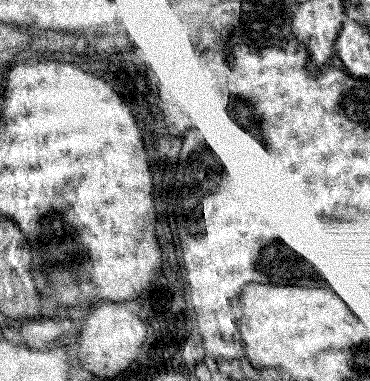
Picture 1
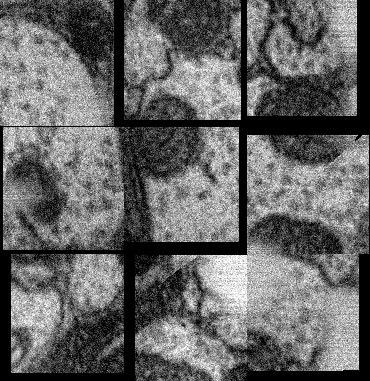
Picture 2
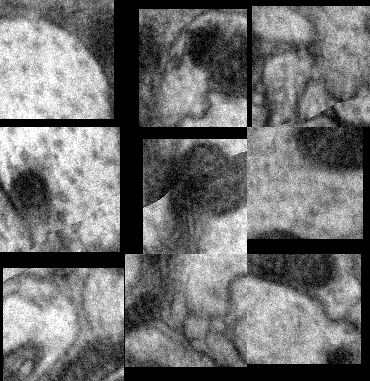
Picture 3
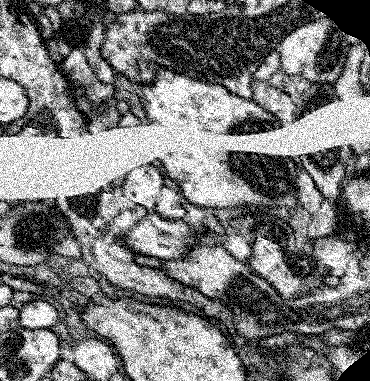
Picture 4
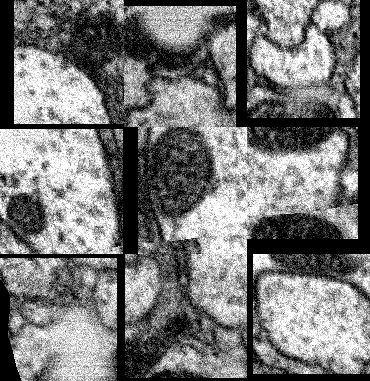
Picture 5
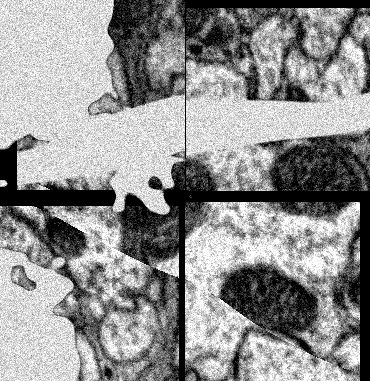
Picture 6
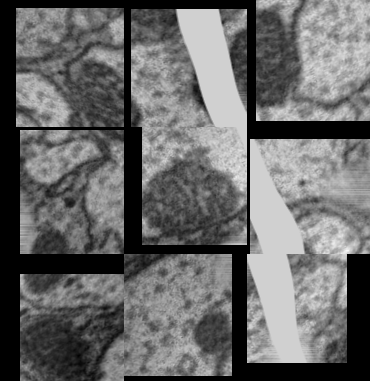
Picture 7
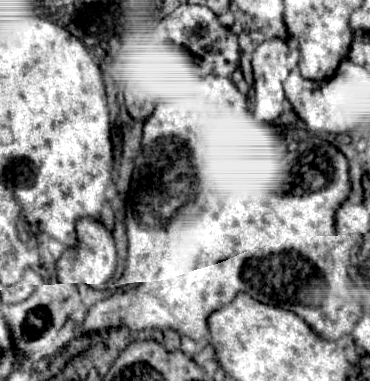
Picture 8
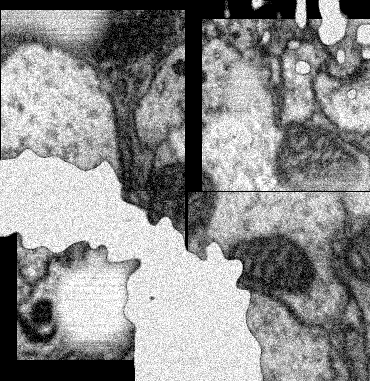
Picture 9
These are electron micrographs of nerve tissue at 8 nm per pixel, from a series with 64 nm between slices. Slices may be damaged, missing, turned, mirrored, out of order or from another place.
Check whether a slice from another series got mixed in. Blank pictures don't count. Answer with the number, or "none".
4

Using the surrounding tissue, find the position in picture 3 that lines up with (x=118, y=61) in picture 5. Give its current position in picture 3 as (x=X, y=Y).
(x=153, y=69)

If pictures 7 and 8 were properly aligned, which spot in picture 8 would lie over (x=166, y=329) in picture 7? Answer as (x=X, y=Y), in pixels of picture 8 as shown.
(x=48, y=134)

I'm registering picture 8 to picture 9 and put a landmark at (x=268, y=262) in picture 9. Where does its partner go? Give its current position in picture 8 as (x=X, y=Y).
(x=278, y=277)

